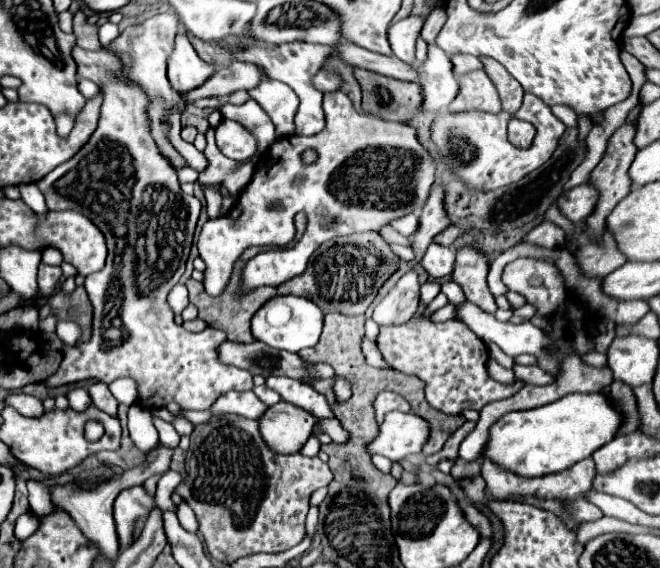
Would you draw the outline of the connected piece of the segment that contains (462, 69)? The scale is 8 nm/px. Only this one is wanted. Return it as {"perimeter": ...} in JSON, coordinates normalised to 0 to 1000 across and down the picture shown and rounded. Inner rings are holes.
{"perimeter":[[[691,95],[691,99],[685,99],[685,113],[688,113],[694,134],[709,130],[709,127],[715,127],[715,123],[727,123],[727,120],[733,120],[730,109],[727,109],[724,102],[718,102],[718,99],[703,99],[703,95]]]}

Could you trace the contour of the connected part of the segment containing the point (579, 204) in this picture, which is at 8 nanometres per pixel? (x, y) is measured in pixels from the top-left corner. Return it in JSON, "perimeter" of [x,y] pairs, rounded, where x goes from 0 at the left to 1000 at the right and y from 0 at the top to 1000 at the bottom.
{"perimeter":[[[879,324],[864,338],[858,338],[855,345],[848,345],[845,363],[864,391],[882,391],[900,373],[906,345],[909,342],[897,324]]]}

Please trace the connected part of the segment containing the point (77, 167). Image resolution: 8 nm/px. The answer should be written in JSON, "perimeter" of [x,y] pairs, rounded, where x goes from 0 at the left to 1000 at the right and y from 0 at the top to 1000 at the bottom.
{"perimeter":[[[115,81],[109,95],[118,113],[118,134],[145,144],[158,158],[158,183],[148,225],[106,282],[82,296],[64,317],[58,317],[55,327],[67,342],[76,370],[115,370],[130,377],[158,412],[164,430],[164,454],[158,475],[130,486],[127,496],[136,532],[142,539],[136,602],[97,613],[97,606],[89,606],[83,586],[61,585],[67,614],[97,616],[91,648],[64,676],[70,683],[85,683],[124,669],[170,673],[173,665],[197,662],[209,673],[215,715],[242,718],[264,704],[276,722],[315,722],[336,694],[348,687],[382,687],[382,658],[376,651],[345,644],[330,634],[330,609],[342,599],[342,585],[315,574],[309,585],[291,588],[276,574],[264,570],[261,542],[252,532],[255,514],[270,500],[273,486],[279,482],[279,465],[288,447],[291,415],[306,363],[294,345],[285,345],[273,335],[267,299],[245,275],[242,261],[230,243],[230,222],[224,208],[227,169],[212,155],[212,148],[206,148],[188,130],[182,113],[185,106],[173,88],[155,85],[152,92],[133,92]]]}

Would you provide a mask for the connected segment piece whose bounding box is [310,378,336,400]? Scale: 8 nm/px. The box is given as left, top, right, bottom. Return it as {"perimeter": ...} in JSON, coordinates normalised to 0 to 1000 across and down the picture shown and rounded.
{"perimeter":[[[497,665],[497,669],[488,669],[488,673],[470,673],[482,690],[488,690],[488,694],[494,694],[497,697],[497,704],[509,704],[509,694],[506,694],[506,665]]]}

